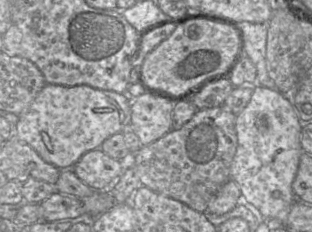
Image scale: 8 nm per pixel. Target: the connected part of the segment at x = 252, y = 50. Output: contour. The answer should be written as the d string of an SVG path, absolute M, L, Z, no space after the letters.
M236 22L239 26L242 59L248 56L256 67L256 82L269 89L278 89L266 69L267 23Z

